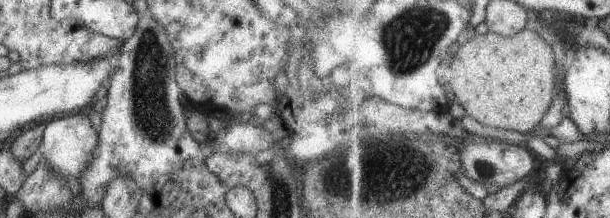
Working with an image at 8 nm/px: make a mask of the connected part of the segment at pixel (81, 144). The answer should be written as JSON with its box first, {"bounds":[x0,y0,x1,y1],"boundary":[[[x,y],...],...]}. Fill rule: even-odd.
{"bounds":[40,111,98,187],"boundary":[[[78,111],[75,115],[68,115],[58,117],[58,119],[51,118],[46,120],[46,127],[44,130],[44,139],[40,147],[43,153],[43,161],[48,163],[48,167],[56,173],[62,175],[65,180],[77,187],[79,183],[77,180],[84,175],[84,171],[88,169],[90,161],[92,161],[92,153],[96,150],[98,145],[98,133],[89,116]]]}

